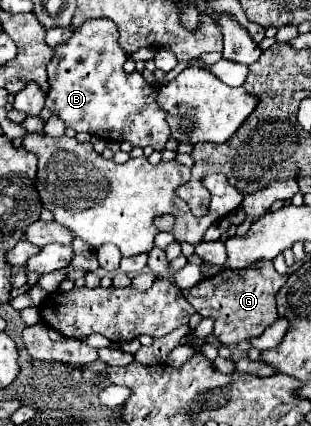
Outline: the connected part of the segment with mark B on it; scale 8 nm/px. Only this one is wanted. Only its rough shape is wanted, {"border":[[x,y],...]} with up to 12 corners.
{"border":[[106,18],[48,64],[46,108],[76,132],[162,150],[156,88],[124,72]]}

